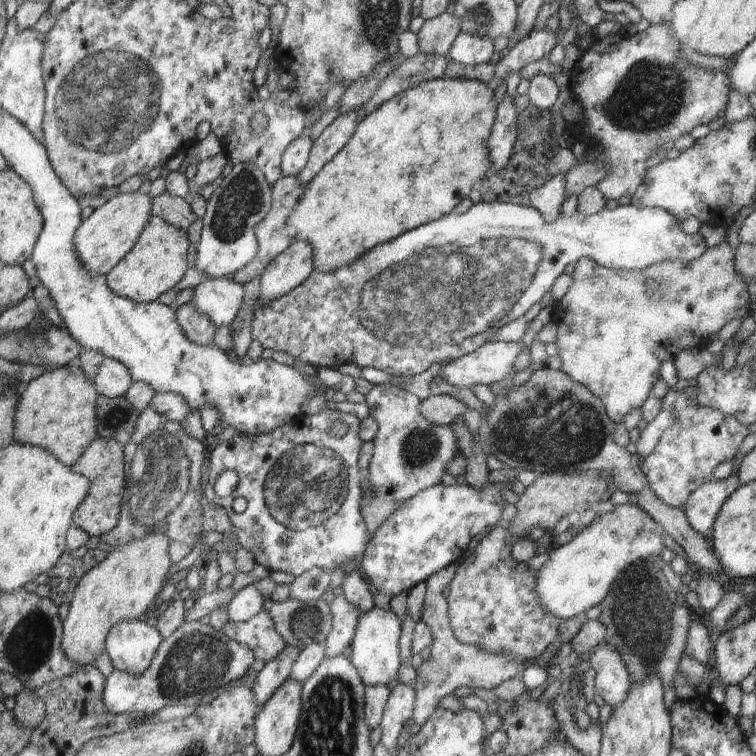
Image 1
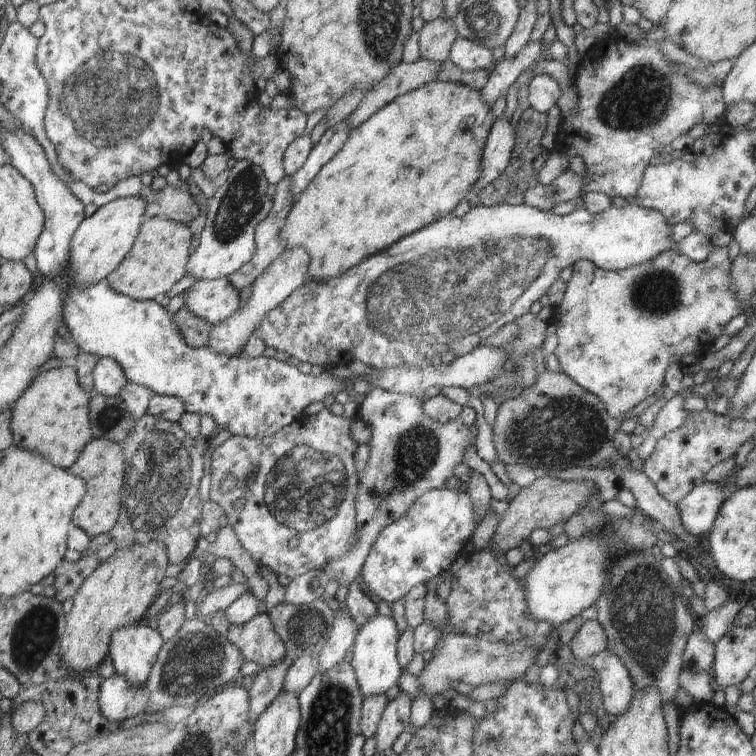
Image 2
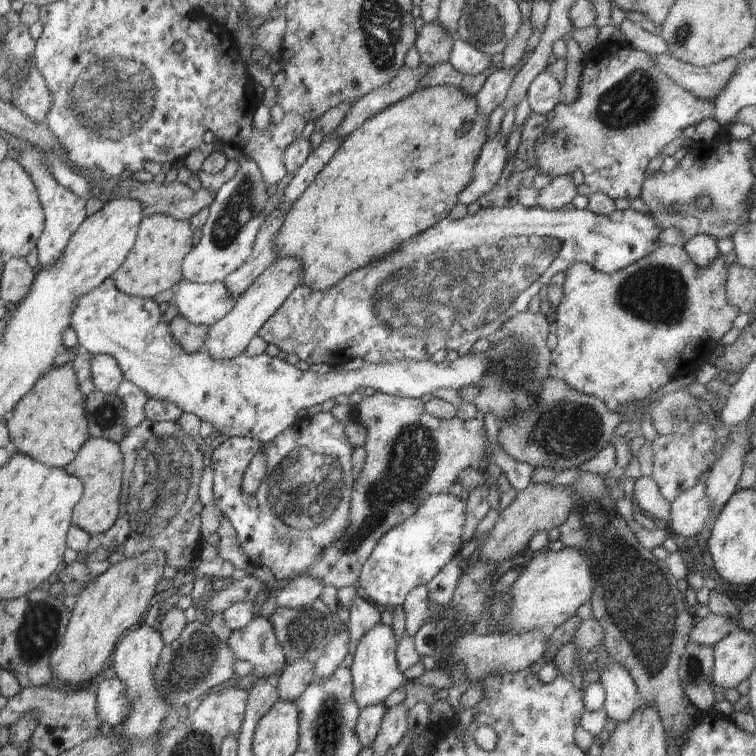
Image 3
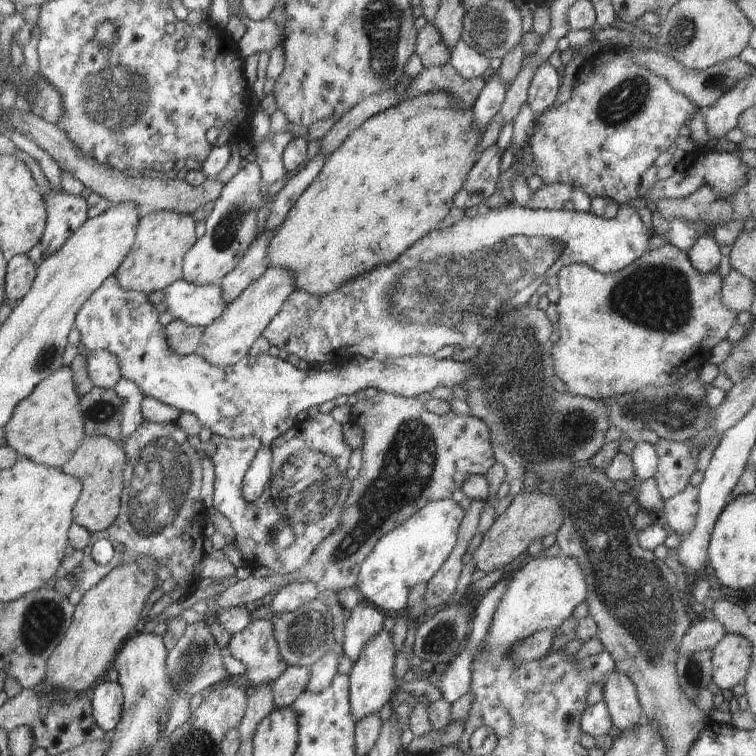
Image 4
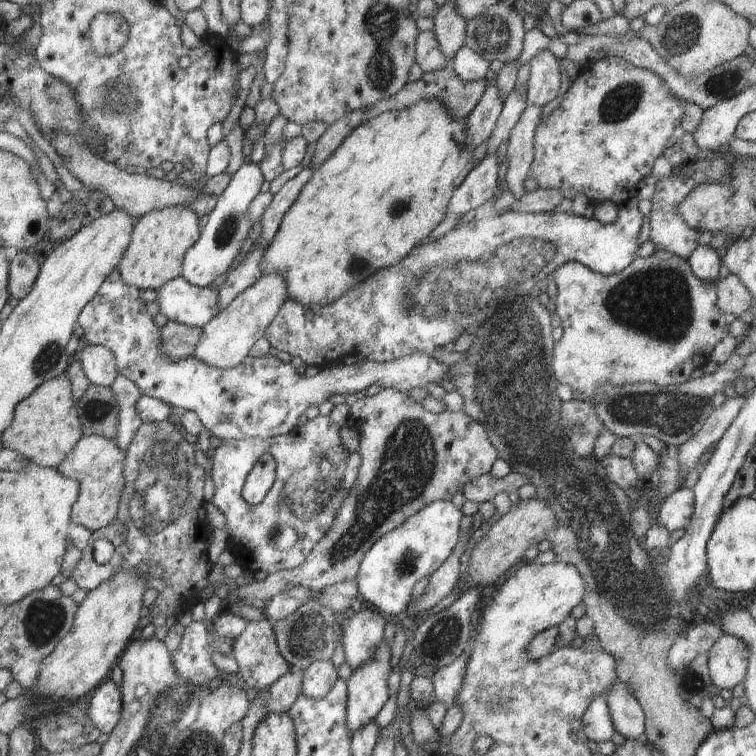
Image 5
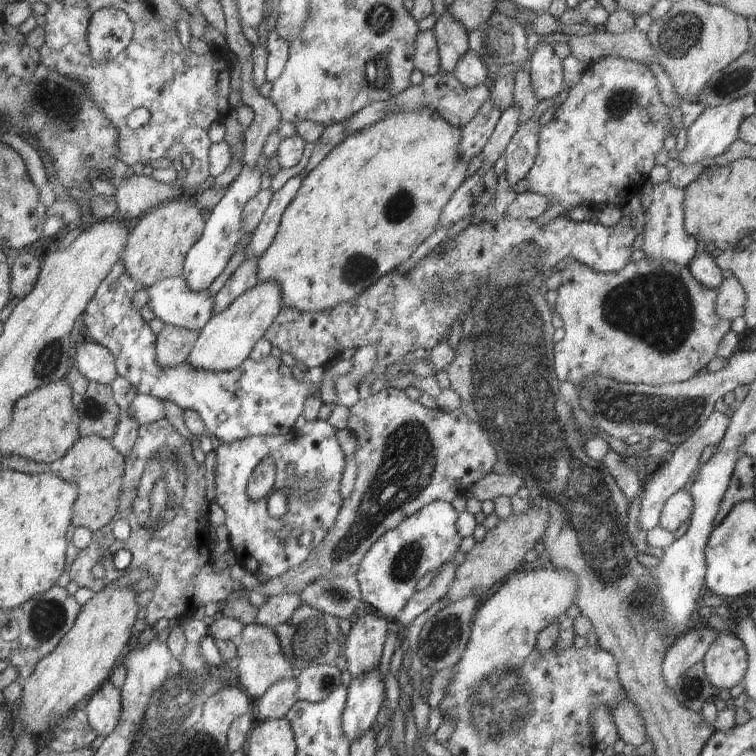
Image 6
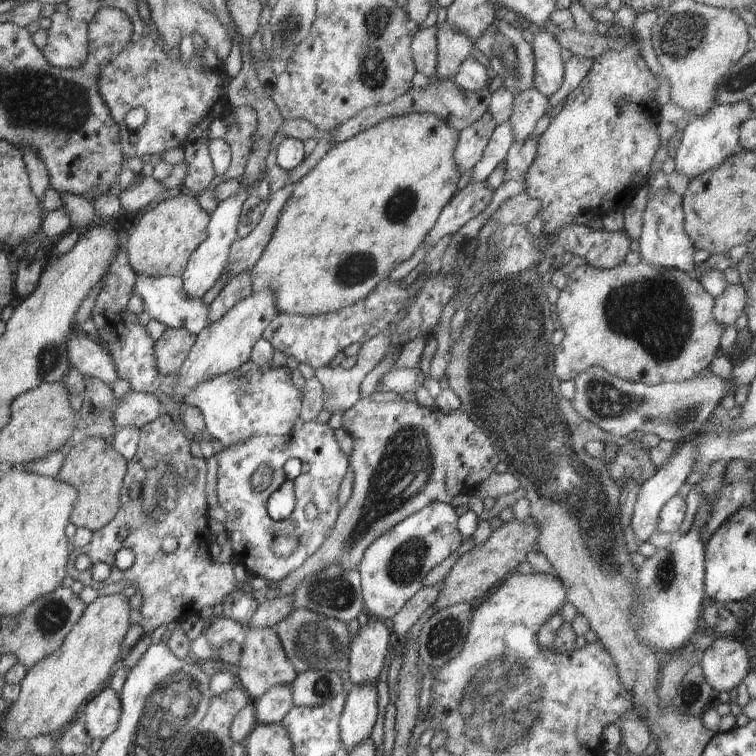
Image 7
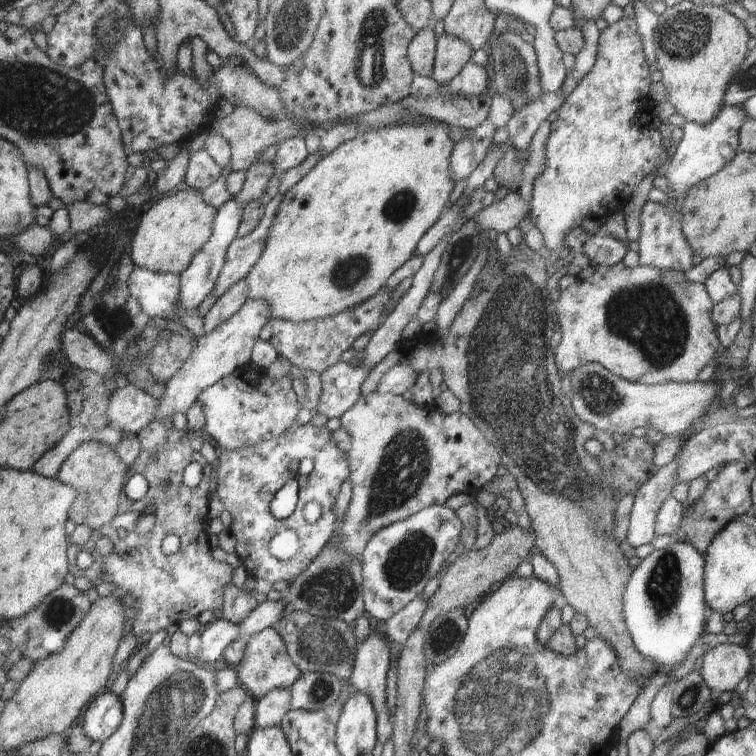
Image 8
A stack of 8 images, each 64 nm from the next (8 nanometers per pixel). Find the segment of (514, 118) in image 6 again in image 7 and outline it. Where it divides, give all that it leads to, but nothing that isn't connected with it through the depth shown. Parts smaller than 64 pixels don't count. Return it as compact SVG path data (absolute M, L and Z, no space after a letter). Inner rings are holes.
M509 120L498 125L493 131L483 158L472 170L471 180L475 182L486 181L501 163L505 163L513 142L514 136Z

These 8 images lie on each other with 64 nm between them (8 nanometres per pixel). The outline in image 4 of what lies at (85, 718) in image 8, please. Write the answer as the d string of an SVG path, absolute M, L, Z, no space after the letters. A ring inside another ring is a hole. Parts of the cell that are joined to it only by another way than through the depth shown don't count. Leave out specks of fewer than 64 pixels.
M101 679L90 689L89 695L94 722L104 731L114 730L122 716L123 694L120 684Z

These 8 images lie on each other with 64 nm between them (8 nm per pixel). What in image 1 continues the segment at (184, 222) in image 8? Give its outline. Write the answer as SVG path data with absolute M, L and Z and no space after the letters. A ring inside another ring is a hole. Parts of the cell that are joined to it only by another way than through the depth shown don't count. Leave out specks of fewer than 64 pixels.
M150 215L142 234L128 254L105 274L105 283L114 294L129 298L132 302L158 301L162 294L174 292L176 285L188 267L186 254L190 248L187 231L180 230L166 220Z

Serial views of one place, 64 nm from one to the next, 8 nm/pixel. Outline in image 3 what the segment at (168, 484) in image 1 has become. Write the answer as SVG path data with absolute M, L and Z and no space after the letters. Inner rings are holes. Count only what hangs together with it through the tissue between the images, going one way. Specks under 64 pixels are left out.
M144 419L136 428L132 428L132 430L127 431L127 435L119 442L119 447L122 451L123 460L123 482L121 484L122 490L120 493L120 510L118 518L114 523L114 526L108 530L108 532L104 532L104 534L90 535L90 544L88 548L86 548L86 552L88 552L88 558L84 561L86 562L86 566L88 566L88 570L90 570L90 579L96 578L96 576L100 576L100 574L104 574L110 566L114 566L114 564L118 564L118 562L122 562L123 558L134 558L134 556L138 556L138 554L142 554L142 552L146 552L146 550L150 550L150 548L156 548L158 552L162 552L164 554L164 558L166 560L166 564L168 566L172 566L172 568L176 568L177 572L182 572L182 570L186 570L186 567L189 566L192 560L195 560L201 554L201 544L204 542L202 534L200 533L200 513L202 512L203 504L200 502L198 497L198 485L200 484L200 478L202 478L202 472L206 466L206 459L203 455L203 450L199 448L194 439L188 436L180 425L177 422L154 422L152 420ZM104 546L108 549L110 556L105 560L98 560L96 556L96 550Z

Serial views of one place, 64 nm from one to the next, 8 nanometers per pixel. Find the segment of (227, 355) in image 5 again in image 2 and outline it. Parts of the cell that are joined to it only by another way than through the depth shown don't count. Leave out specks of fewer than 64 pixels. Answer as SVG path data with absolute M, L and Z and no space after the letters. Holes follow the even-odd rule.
M298 246L298 248L285 249L280 256L271 262L256 280L252 283L252 294L246 302L242 302L236 309L236 312L217 325L213 325L208 347L212 348L216 354L226 354L228 356L240 355L245 350L252 332L260 326L260 322L266 318L266 314L270 310L274 310L276 306L280 306L288 296L300 288L310 276L308 276L308 263L310 256L308 252Z

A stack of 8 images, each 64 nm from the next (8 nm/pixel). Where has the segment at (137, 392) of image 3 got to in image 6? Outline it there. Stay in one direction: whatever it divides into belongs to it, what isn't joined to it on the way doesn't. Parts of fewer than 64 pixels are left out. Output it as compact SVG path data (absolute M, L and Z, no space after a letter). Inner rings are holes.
M117 377L110 388L114 401L120 410L119 422L116 426L114 437L110 442L112 447L126 458L134 449L139 434L140 425L129 416L130 404L138 393L132 387L132 384L123 377Z

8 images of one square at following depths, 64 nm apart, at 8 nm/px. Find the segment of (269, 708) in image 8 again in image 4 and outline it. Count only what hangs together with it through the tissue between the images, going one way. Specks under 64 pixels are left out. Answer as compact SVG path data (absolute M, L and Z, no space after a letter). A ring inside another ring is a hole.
M288 666L273 682L275 708L292 706L294 701L306 690L310 680L310 668L306 666Z

